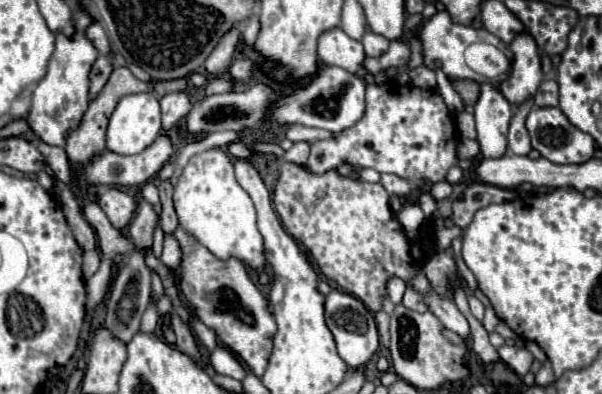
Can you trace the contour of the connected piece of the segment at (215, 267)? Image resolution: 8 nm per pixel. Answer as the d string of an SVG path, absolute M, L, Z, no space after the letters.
M176 228L174 234L182 246L180 292L184 294L186 302L208 328L216 330L218 340L238 354L248 364L252 374L262 378L272 352L272 336L276 334L276 320L268 308L268 300L248 278L240 260L218 260L182 228Z

